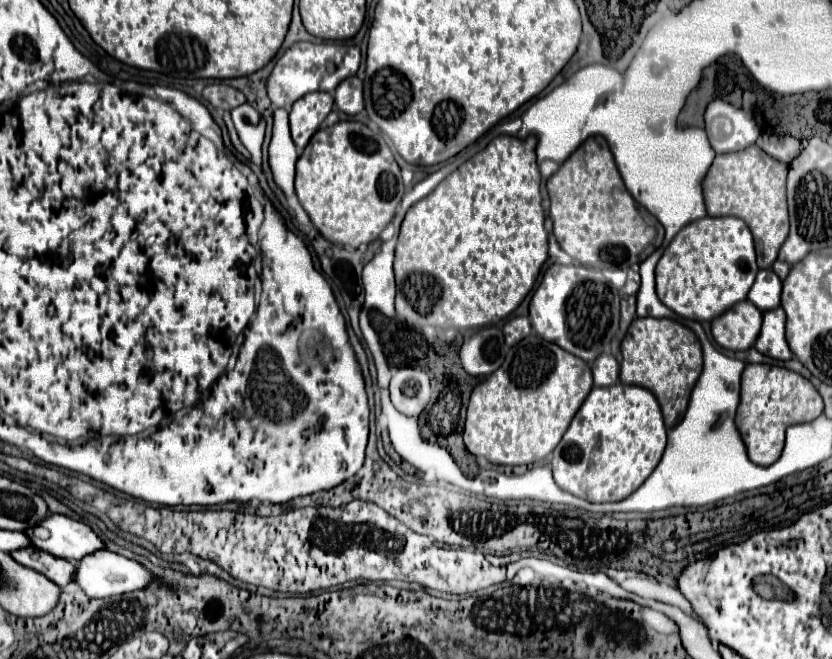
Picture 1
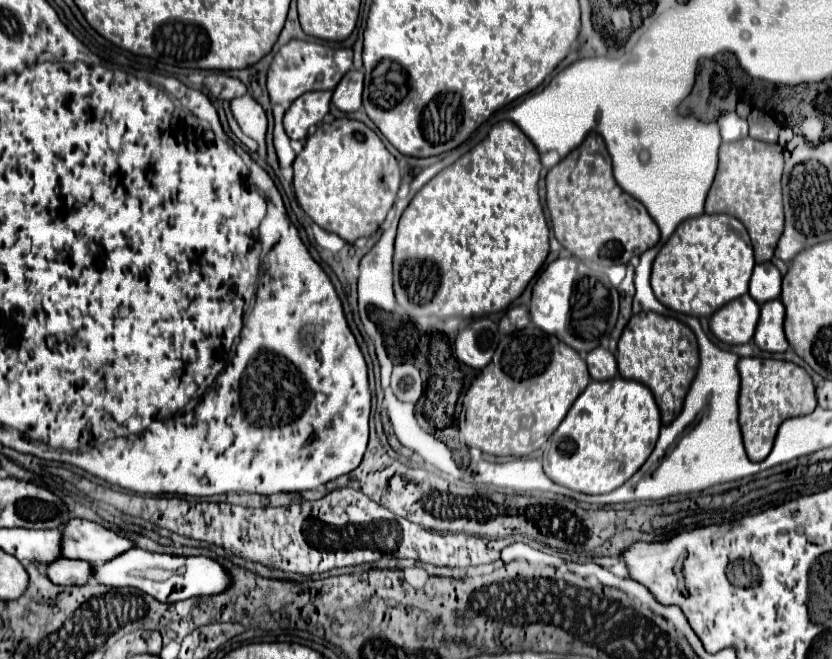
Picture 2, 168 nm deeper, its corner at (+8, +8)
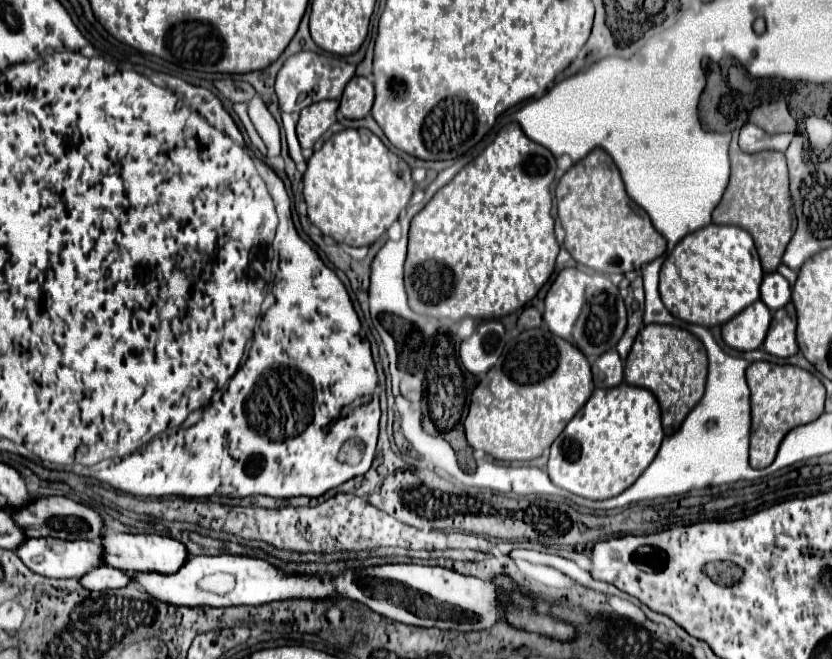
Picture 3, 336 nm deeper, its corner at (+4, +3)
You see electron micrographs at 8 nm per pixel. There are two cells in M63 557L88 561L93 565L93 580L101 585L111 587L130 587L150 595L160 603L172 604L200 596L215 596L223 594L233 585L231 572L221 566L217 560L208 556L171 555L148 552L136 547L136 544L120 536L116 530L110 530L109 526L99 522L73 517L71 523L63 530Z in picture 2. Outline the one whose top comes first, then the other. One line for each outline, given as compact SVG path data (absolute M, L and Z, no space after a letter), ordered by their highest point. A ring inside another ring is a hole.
M73 517L63 530L63 557L102 565L136 547L116 530L99 522Z
M135 547L108 563L93 565L93 580L111 587L130 587L160 603L172 604L200 596L223 594L233 585L231 572L208 556L171 555Z

